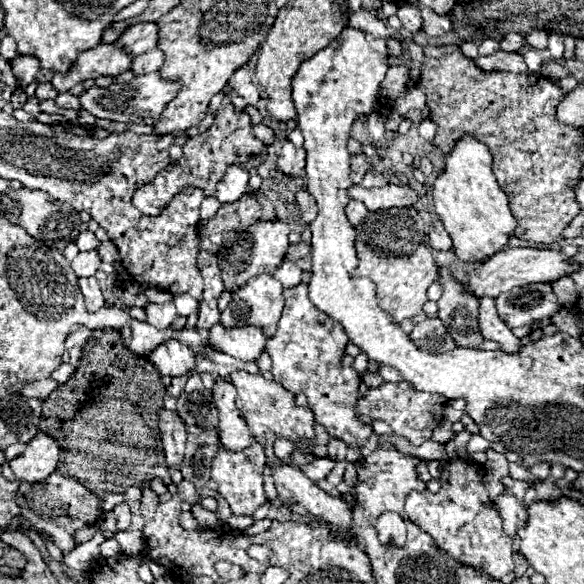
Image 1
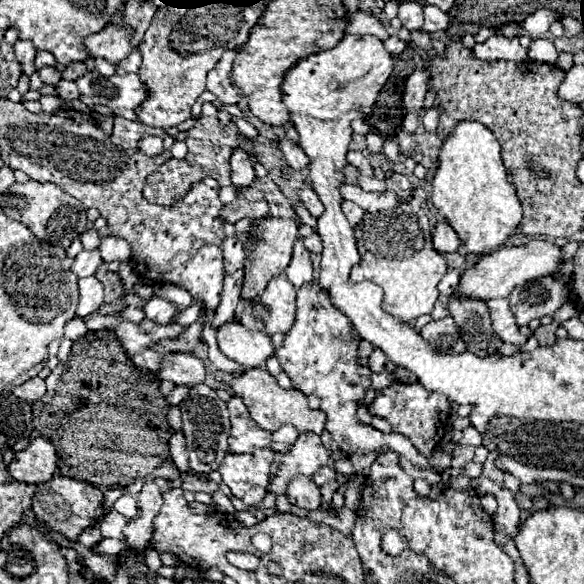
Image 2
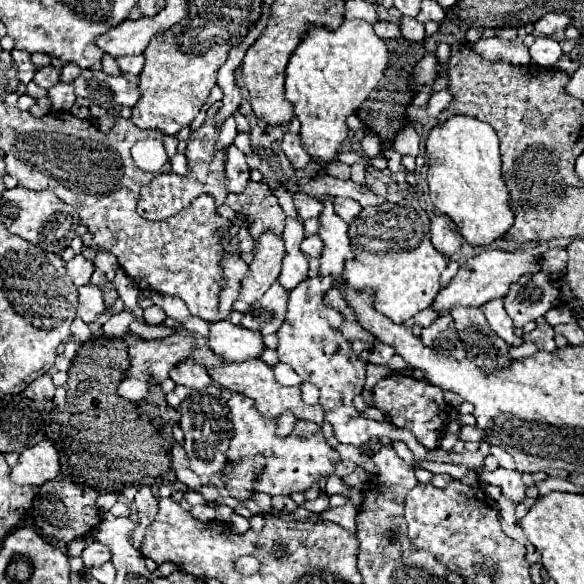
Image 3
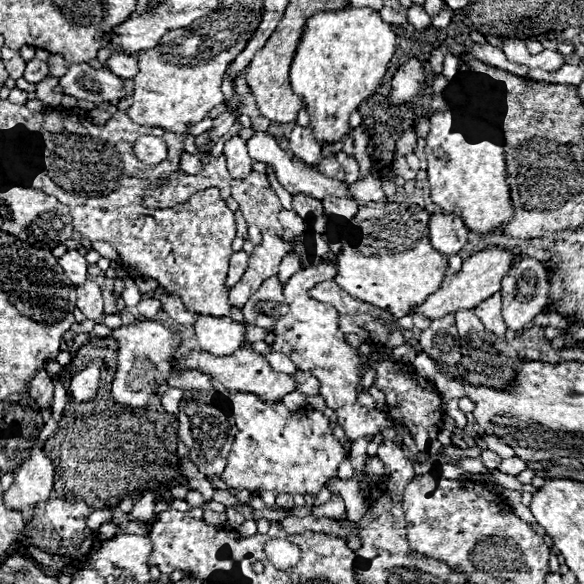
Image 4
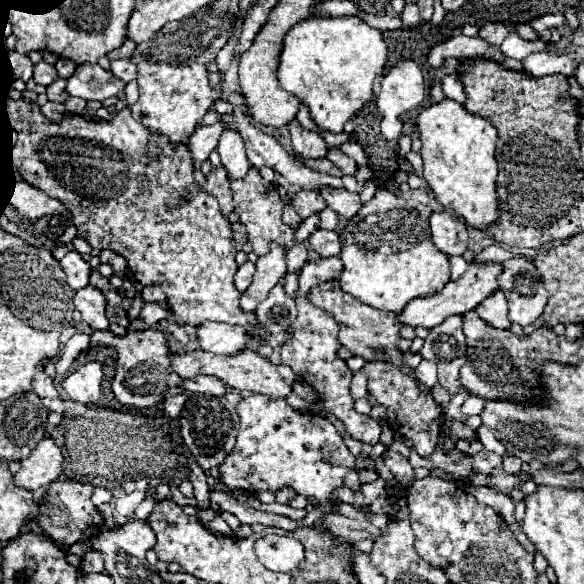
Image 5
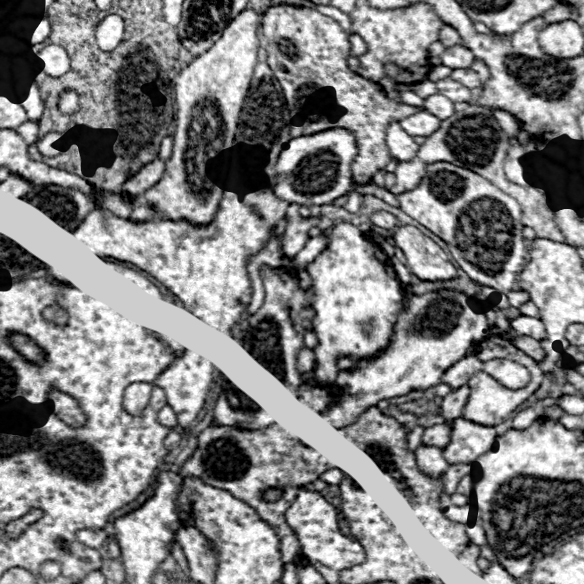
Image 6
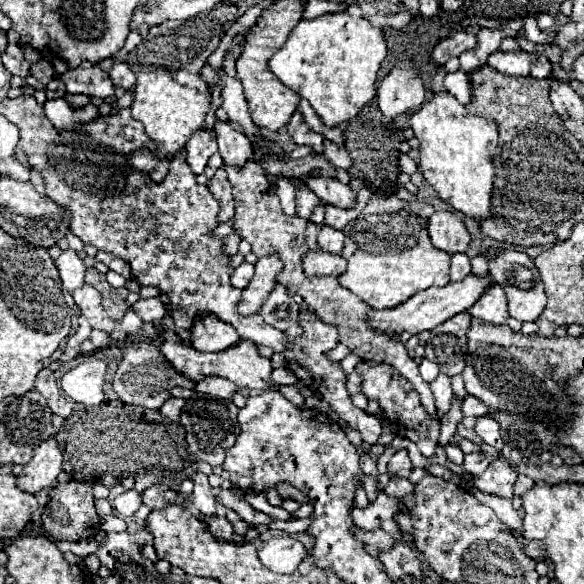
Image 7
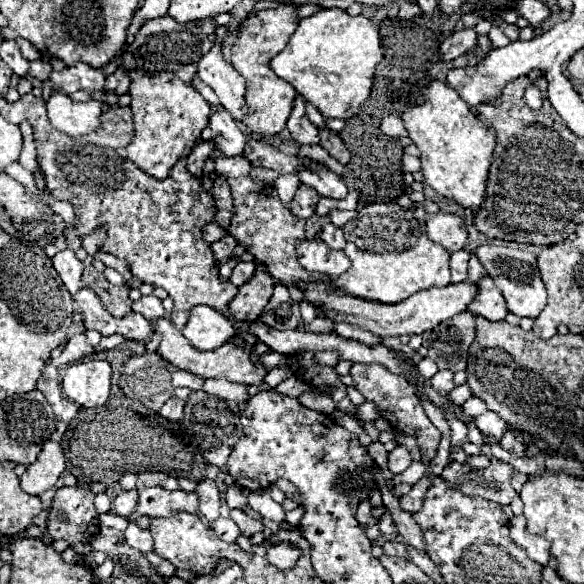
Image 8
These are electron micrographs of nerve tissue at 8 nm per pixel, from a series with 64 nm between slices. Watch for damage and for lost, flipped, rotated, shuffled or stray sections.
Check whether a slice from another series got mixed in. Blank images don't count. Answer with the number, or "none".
6

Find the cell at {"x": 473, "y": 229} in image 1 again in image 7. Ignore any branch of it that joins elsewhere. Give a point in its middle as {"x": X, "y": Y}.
{"x": 457, "y": 150}

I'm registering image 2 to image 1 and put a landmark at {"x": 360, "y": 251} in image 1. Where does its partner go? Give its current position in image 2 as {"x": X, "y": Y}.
{"x": 362, "y": 254}

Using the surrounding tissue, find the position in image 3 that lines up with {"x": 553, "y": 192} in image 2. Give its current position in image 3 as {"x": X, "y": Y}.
{"x": 550, "y": 192}

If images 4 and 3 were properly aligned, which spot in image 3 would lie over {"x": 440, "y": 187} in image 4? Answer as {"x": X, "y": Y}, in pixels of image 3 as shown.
{"x": 439, "y": 187}

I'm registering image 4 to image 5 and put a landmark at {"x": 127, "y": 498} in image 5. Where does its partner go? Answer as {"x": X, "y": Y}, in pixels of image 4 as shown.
{"x": 126, "y": 513}

